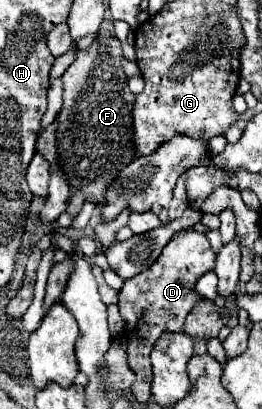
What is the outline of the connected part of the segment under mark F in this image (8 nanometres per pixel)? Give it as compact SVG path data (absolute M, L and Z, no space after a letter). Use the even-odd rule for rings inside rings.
M99 33L91 47L77 53L77 59L61 79L63 107L55 117L59 169L73 193L81 191L85 197L95 197L95 205L99 207L115 175L119 175L127 163L135 161L135 137L131 127L135 95L129 91L127 77L121 69L121 43L109 33Z

